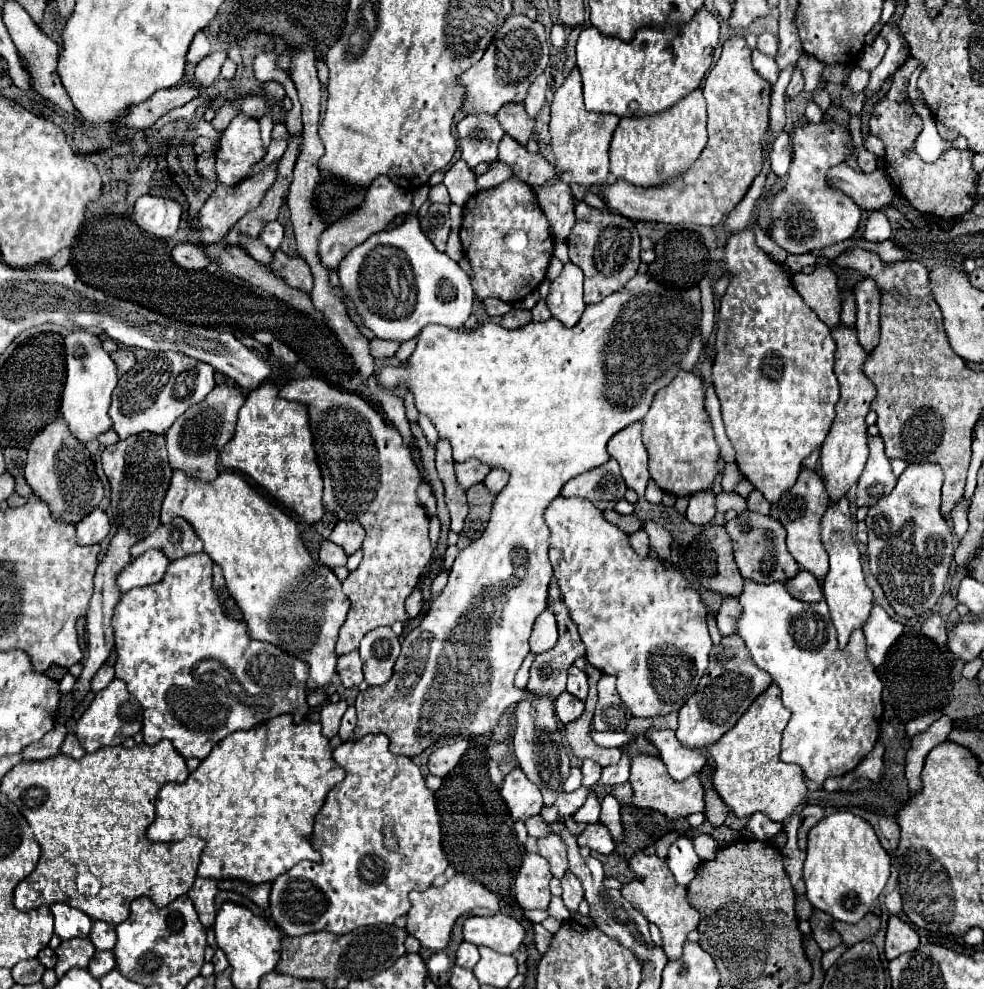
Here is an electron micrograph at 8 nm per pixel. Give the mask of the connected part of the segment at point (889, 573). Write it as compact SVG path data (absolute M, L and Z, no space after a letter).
M935 463L909 465L899 477L895 489L883 501L871 507L865 519L869 531L867 553L869 553L871 573L883 587L885 597L895 609L895 613L905 619L917 615L923 621L925 615L933 611L939 595L943 593L945 579L949 575L949 565L953 559L953 531L941 515L941 485L943 485L943 471L941 467L935 467Z

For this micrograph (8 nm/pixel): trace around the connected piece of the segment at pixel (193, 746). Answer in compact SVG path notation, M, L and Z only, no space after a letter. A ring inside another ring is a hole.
M203 551L191 557L187 555L183 559L175 559L159 583L127 591L117 603L113 615L117 647L115 677L123 679L131 695L135 695L143 705L141 731L145 743L155 745L161 739L169 739L185 759L205 759L221 739L239 729L251 729L283 713L291 713L295 723L299 723L309 711L307 663L287 655L275 645L259 643L261 647L251 647L253 641L247 635L245 623L225 617L219 595L211 587L211 567L213 561ZM195 709L203 711L203 719L191 727L189 717L195 713Z

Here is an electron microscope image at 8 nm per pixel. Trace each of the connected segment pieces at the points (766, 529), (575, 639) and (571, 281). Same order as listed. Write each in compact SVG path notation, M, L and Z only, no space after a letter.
M743 511L727 521L727 533L733 539L733 551L735 551L735 563L745 579L751 579L755 583L787 583L797 571L799 565L791 557L791 553L785 547L785 529L783 525L773 519L771 515L759 515L751 511Z
M551 579L551 585L549 585L549 609L555 613L557 617L557 625L559 625L559 639L557 639L557 645L541 655L535 655L533 659L533 665L531 665L531 677L529 677L529 685L527 689L533 693L533 695L547 695L547 697L553 697L557 699L563 691L565 691L565 679L567 679L567 669L573 665L573 661L577 657L583 657L585 655L585 647L579 639L579 633L577 633L577 627L573 625L573 621L569 619L569 613L567 613L567 607L563 607L563 601L559 599L559 589L557 589L557 581Z
M558 242L554 246L553 255L565 263L561 275L551 281L551 289L547 295L547 307L553 317L559 319L565 327L577 325L581 313L585 309L583 301L583 271L571 263L567 244Z

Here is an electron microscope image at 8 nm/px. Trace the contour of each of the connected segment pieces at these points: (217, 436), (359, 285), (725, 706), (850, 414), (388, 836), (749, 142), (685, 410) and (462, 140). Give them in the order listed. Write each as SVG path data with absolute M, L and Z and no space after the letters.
M217 385L201 403L191 405L165 433L169 465L201 481L213 481L219 475L219 453L233 439L235 423L245 395L239 387Z
M425 184L414 192L413 211L403 225L371 235L337 269L341 285L353 297L365 327L379 339L409 341L431 323L461 329L471 315L473 289L469 275L445 253L439 253L421 233L417 214L427 201L429 190L430 186Z
M731 633L727 637L721 637L721 643L711 647L709 667L703 679L699 681L697 691L679 709L677 739L687 747L699 747L699 749L719 741L771 683L773 683L771 675L767 675L767 671L751 663L747 647L743 639L739 639L739 635Z
M837 325L831 331L835 343L837 343L837 351L835 351L835 375L839 379L839 387L841 387L841 397L837 401L837 417L833 421L833 427L821 447L821 469L823 469L823 479L825 479L825 489L829 499L835 503L841 497L847 495L849 487L857 483L865 461L867 461L867 423L865 423L865 415L869 413L869 405L875 399L875 385L863 375L861 367L867 359L867 353L863 351L863 347L857 341L857 333L855 329Z
M365 735L333 751L335 761L347 775L329 791L323 809L315 817L311 841L321 853L321 863L301 861L279 875L271 885L269 911L285 935L307 935L317 931L345 935L357 927L393 923L409 911L409 891L431 887L433 879L447 869L449 861L441 845L441 821L435 795L427 789L419 767L407 757L393 755L387 747L389 739L385 735Z
M733 35L723 43L723 53L715 67L709 71L703 87L707 99L709 113L709 143L695 159L695 163L675 179L675 183L667 183L667 187L631 187L631 183L623 183L623 179L605 183L601 187L599 197L605 201L609 213L623 215L631 221L641 223L697 223L697 225L717 225L721 223L735 205L745 197L753 179L761 171L761 137L769 127L769 95L771 83L765 81L751 65L751 49L745 43L745 35Z
M679 371L675 379L653 397L641 423L643 443L649 453L649 473L661 491L675 497L689 497L697 491L711 489L719 475L719 445L705 411L705 389L699 375Z
M467 115L457 123L461 159L469 167L479 163L493 163L499 155L497 145L505 131L495 115Z

